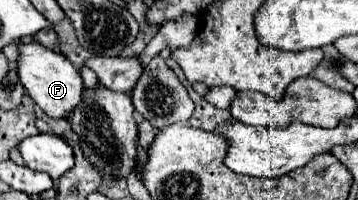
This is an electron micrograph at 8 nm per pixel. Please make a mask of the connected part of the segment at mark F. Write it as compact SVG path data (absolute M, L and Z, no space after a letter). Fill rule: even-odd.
M39 42L33 44L21 44L19 46L19 80L25 86L27 94L33 98L33 102L51 118L67 118L71 116L73 108L81 102L81 94L85 90L79 70L63 56L53 50L45 50Z

